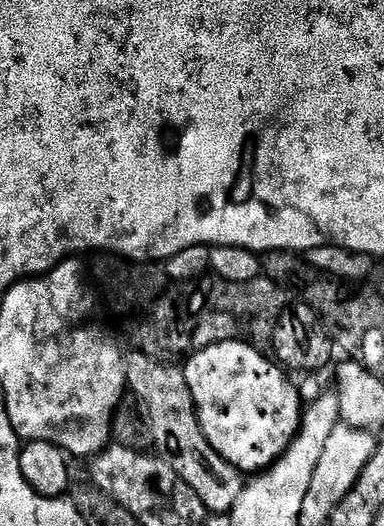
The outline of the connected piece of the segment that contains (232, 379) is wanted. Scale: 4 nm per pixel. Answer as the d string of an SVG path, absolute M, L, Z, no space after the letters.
M241 342L213 344L190 354L189 364L184 364L183 370L191 389L193 404L197 407L197 420L201 423L211 449L215 449L215 453L219 453L219 457L223 457L223 461L231 464L236 471L260 473L268 471L293 444L293 438L301 428L303 402L298 388L293 383L289 384L290 376L268 354L260 355L257 352L260 350L252 342Z

